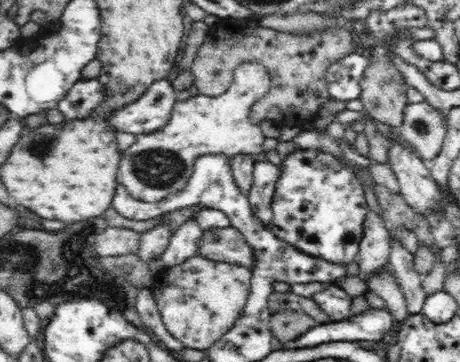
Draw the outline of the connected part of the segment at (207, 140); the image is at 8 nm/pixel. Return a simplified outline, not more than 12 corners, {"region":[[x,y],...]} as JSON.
{"region":[[240,63],[217,97],[176,101],[118,170],[132,198],[184,190],[205,154],[262,153],[251,106],[264,66]]}

